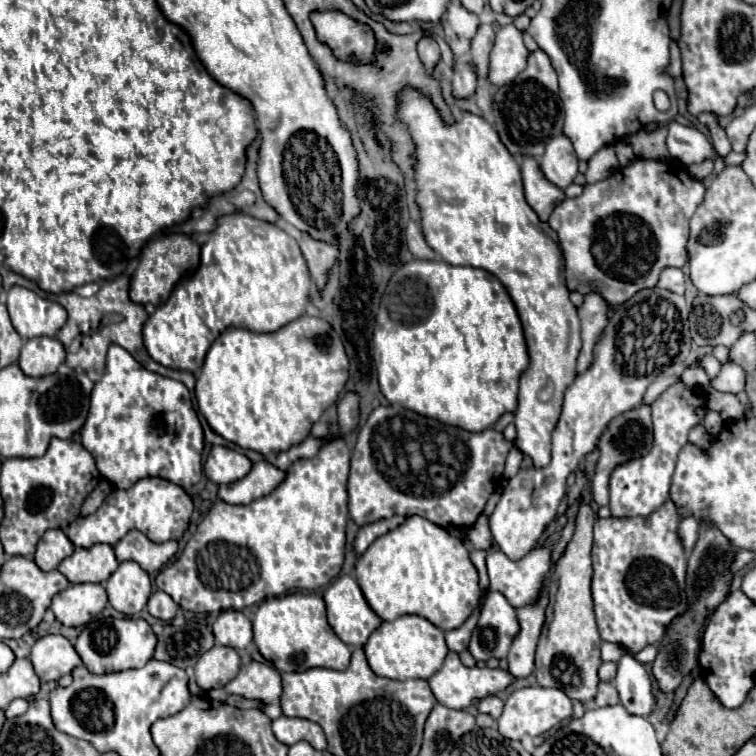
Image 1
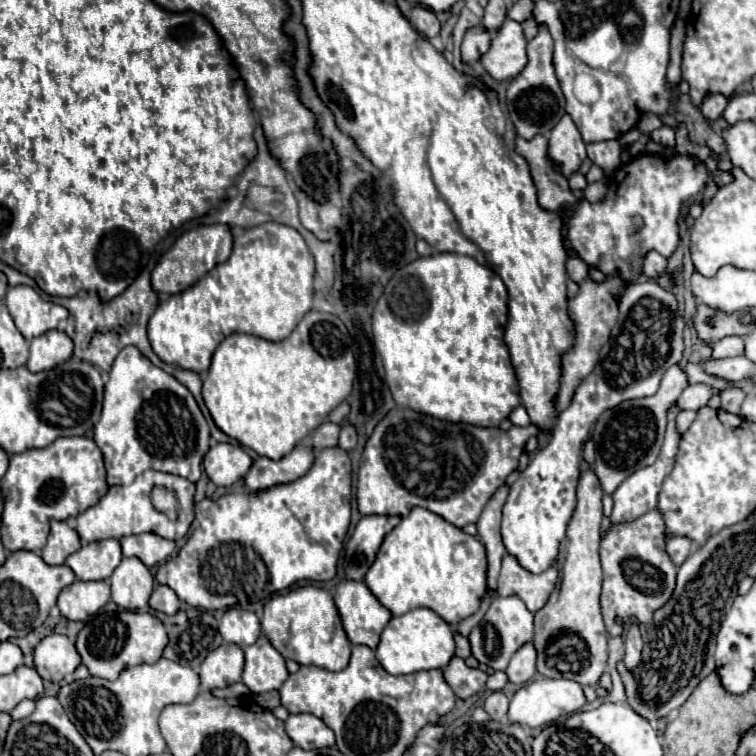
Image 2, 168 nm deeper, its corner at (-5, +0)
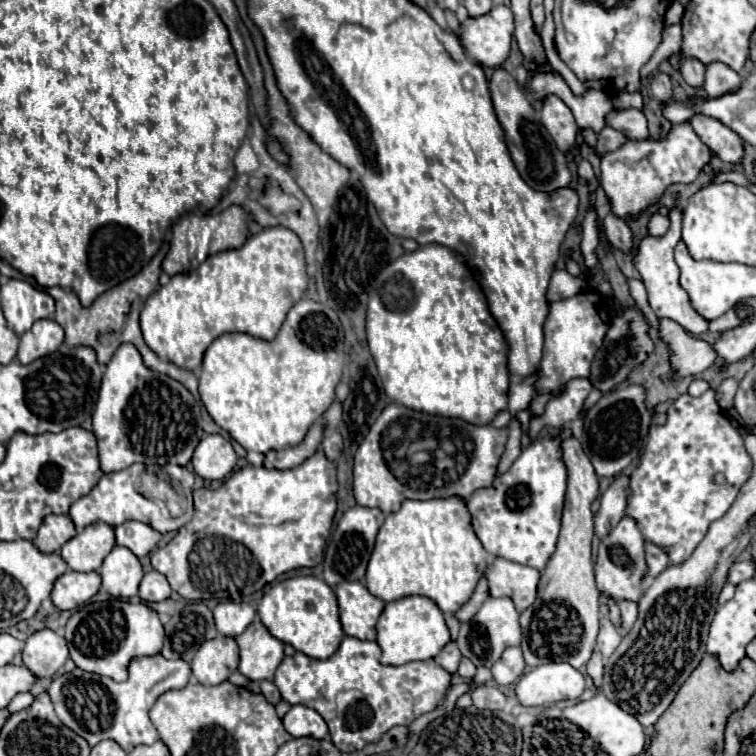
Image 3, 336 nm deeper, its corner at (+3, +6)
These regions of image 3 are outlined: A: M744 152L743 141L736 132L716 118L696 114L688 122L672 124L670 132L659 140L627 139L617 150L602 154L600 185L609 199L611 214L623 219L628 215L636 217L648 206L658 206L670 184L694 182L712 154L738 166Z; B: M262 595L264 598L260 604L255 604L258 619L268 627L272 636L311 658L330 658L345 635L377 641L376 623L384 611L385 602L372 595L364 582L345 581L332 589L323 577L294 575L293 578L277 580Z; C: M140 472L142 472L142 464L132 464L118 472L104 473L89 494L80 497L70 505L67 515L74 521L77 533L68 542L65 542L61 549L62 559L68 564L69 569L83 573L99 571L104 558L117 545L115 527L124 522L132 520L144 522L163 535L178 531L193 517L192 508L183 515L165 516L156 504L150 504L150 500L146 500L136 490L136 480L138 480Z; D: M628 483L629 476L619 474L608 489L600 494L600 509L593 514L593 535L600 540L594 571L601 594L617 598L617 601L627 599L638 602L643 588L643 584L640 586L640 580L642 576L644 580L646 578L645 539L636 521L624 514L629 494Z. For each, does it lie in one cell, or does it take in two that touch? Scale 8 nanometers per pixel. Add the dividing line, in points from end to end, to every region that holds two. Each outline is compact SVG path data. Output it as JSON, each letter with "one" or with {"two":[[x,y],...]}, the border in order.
{"A":{"two":[[689,121],[691,128],[712,153]]},"B":{"two":[[335,589],[338,616],[344,635]]},"C":{"two":[[114,527],[105,521],[98,520],[86,525],[77,532]]},"D":{"two":[[624,514],[612,528],[601,541]]}}

